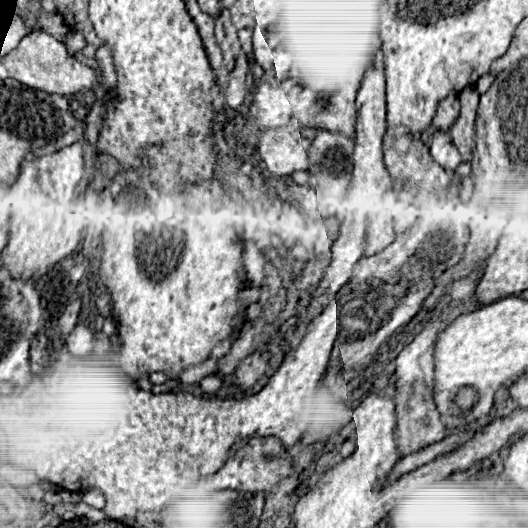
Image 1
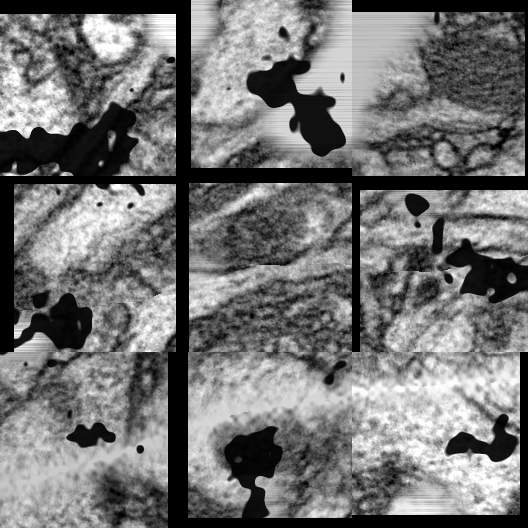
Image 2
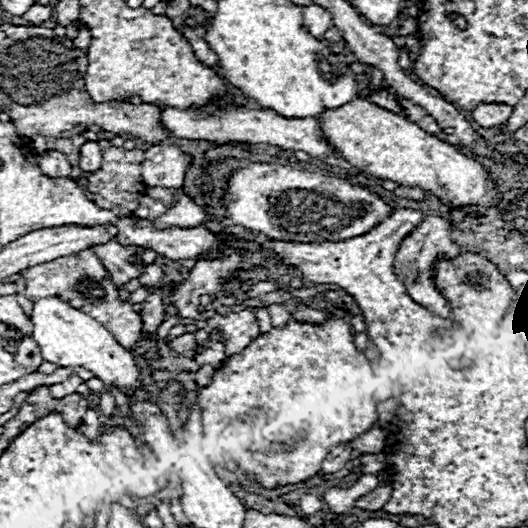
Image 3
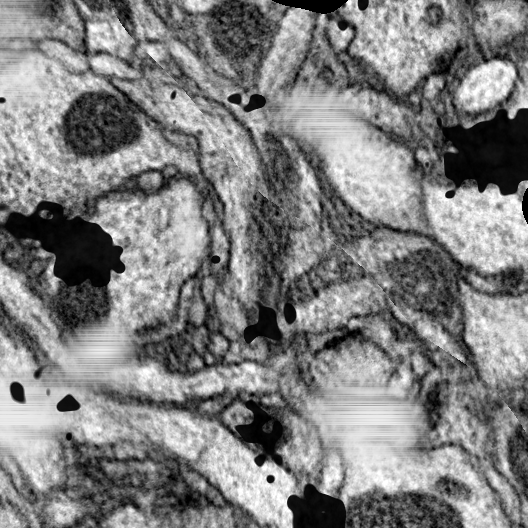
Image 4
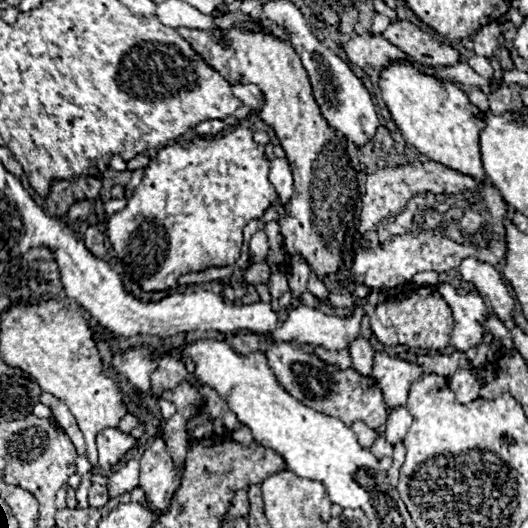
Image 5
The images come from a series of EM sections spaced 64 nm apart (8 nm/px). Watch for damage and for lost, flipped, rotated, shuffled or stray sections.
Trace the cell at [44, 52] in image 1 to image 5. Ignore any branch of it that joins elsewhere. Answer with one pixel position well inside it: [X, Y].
[110, 445]

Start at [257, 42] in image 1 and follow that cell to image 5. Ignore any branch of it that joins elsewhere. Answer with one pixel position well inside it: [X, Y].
[297, 508]

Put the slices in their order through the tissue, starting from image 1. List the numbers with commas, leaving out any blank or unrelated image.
1, 2, 3, 4, 5

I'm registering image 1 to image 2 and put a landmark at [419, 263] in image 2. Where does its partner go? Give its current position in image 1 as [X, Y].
[338, 162]

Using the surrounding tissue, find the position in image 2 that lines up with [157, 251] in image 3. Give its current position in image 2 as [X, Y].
[397, 260]

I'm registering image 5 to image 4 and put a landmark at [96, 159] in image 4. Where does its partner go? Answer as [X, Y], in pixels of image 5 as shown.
[155, 104]

